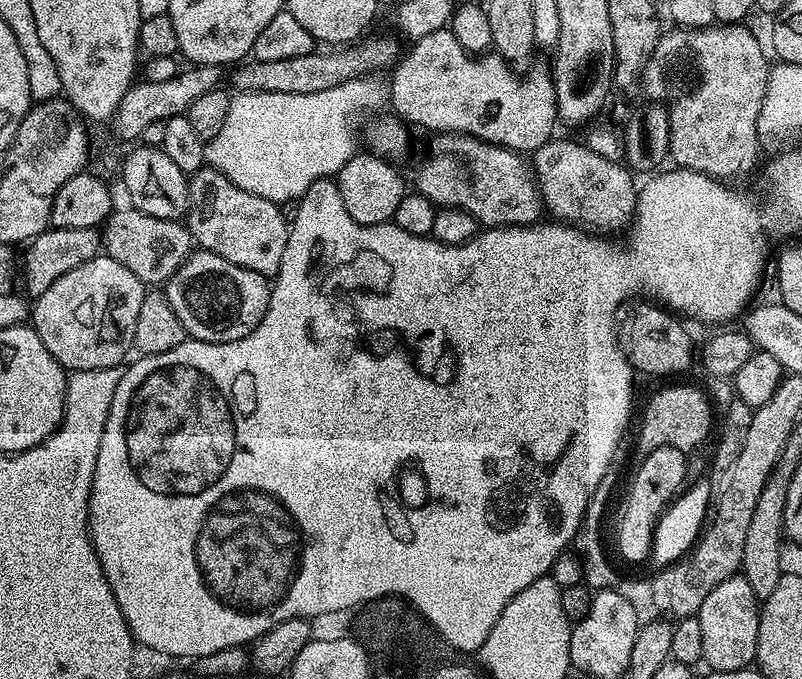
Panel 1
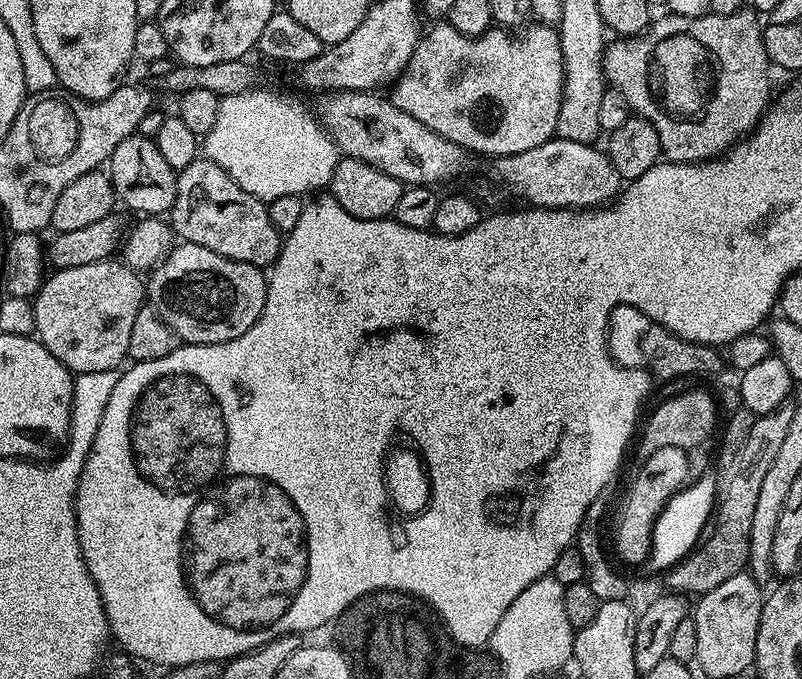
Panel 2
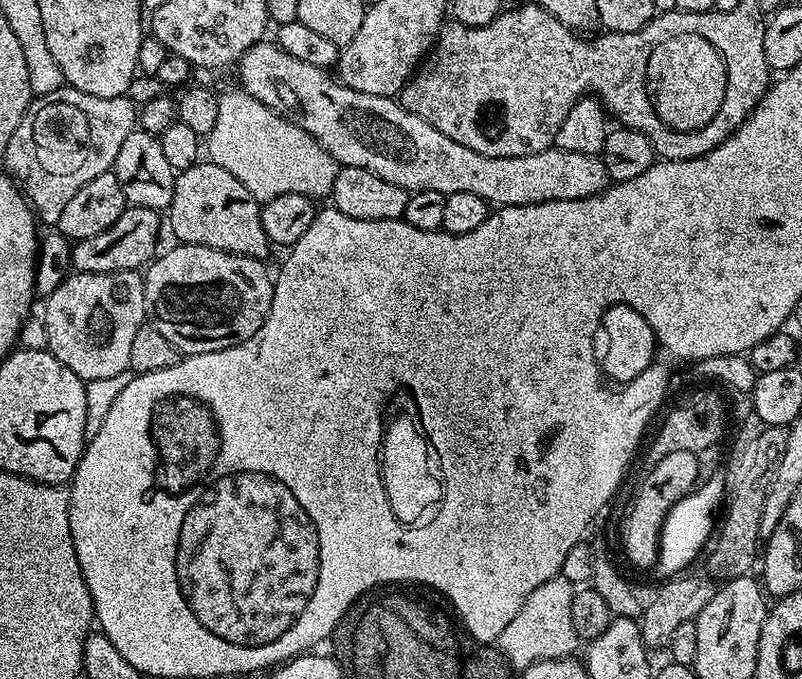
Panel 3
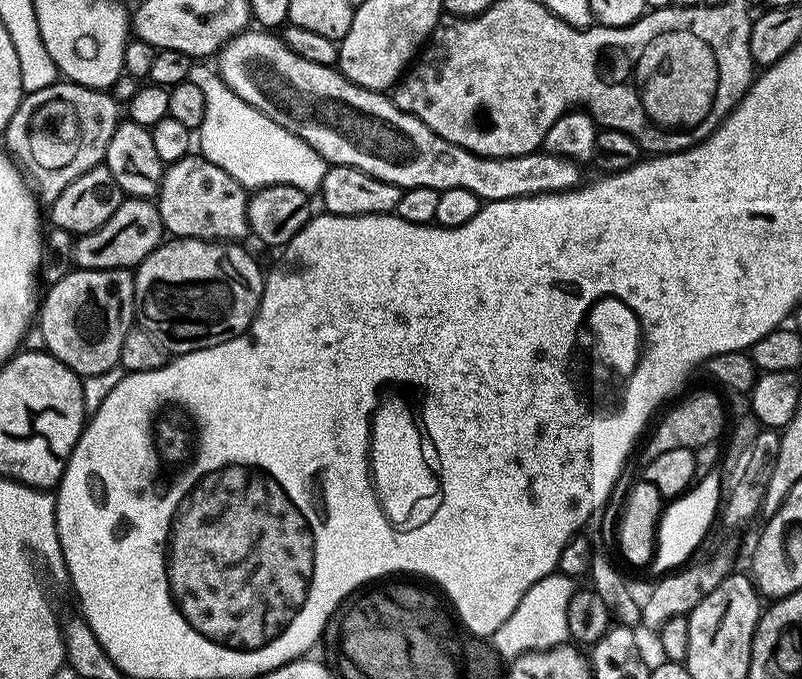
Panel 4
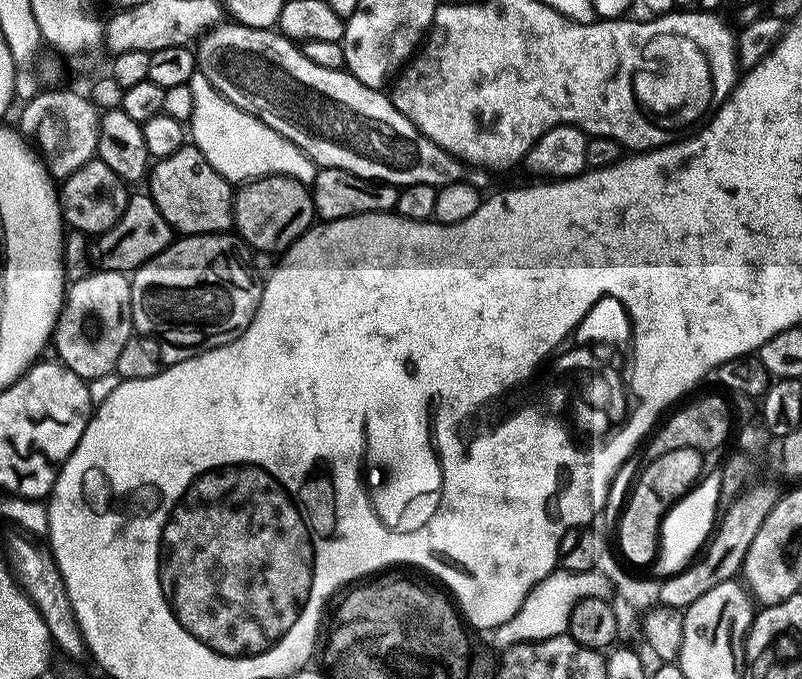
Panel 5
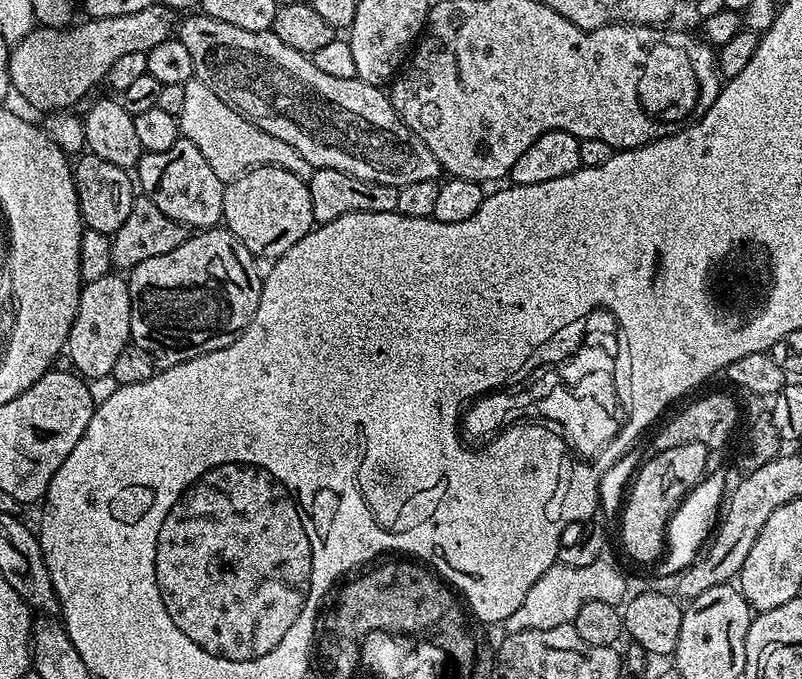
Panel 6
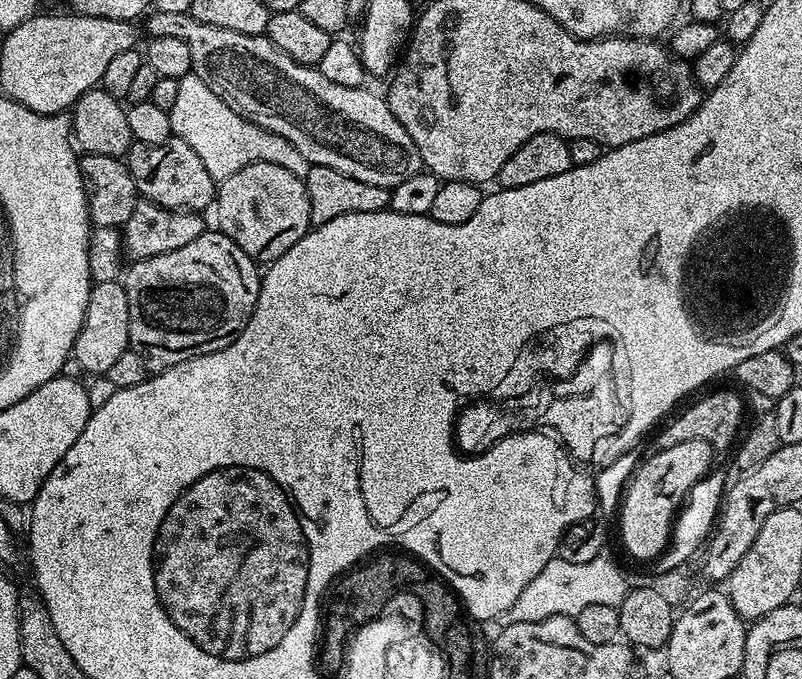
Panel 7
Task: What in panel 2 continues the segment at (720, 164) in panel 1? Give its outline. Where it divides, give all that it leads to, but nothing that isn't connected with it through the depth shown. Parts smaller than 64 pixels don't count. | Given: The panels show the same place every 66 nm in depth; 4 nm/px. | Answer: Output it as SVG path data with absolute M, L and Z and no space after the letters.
M755 11L709 14L698 18L664 14L651 24L658 32L676 32L676 28L692 28L716 56L720 56L720 92L716 92L716 104L708 112L704 124L672 124L664 116L656 116L656 108L644 108L644 84L636 80L636 44L627 38L616 38L604 49L604 79L624 95L626 103L632 107L635 115L648 120L658 130L658 142L665 161L673 164L694 164L705 160L714 160L723 156L729 148L740 143L757 124L769 107L768 68L770 61L764 49L762 20Z

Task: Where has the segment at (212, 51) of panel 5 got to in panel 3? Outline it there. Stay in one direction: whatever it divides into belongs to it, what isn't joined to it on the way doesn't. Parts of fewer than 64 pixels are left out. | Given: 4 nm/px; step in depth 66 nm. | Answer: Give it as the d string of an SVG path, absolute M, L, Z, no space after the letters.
M255 42L240 52L239 87L277 116L297 124L307 136L313 136L337 165L370 170L386 182L407 188L409 193L438 190L446 197L467 190L492 206L581 200L603 191L609 183L599 155L587 156L555 146L514 158L478 154L478 150L446 138L442 130L434 130L418 114L410 114L393 97L360 93L325 69L290 58L274 42L264 43Z

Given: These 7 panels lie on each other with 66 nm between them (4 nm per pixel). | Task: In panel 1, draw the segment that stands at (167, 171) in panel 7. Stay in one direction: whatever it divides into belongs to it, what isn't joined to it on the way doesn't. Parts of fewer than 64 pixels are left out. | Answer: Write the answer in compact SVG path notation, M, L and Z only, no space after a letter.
M202 167L191 173L188 182L188 211L186 223L193 241L203 251L218 254L218 258L226 258L226 262L234 262L234 266L242 266L246 270L254 270L258 274L274 278L282 266L282 253L286 251L289 221L284 220L281 205L273 200L250 194L234 182L230 182L216 168Z

